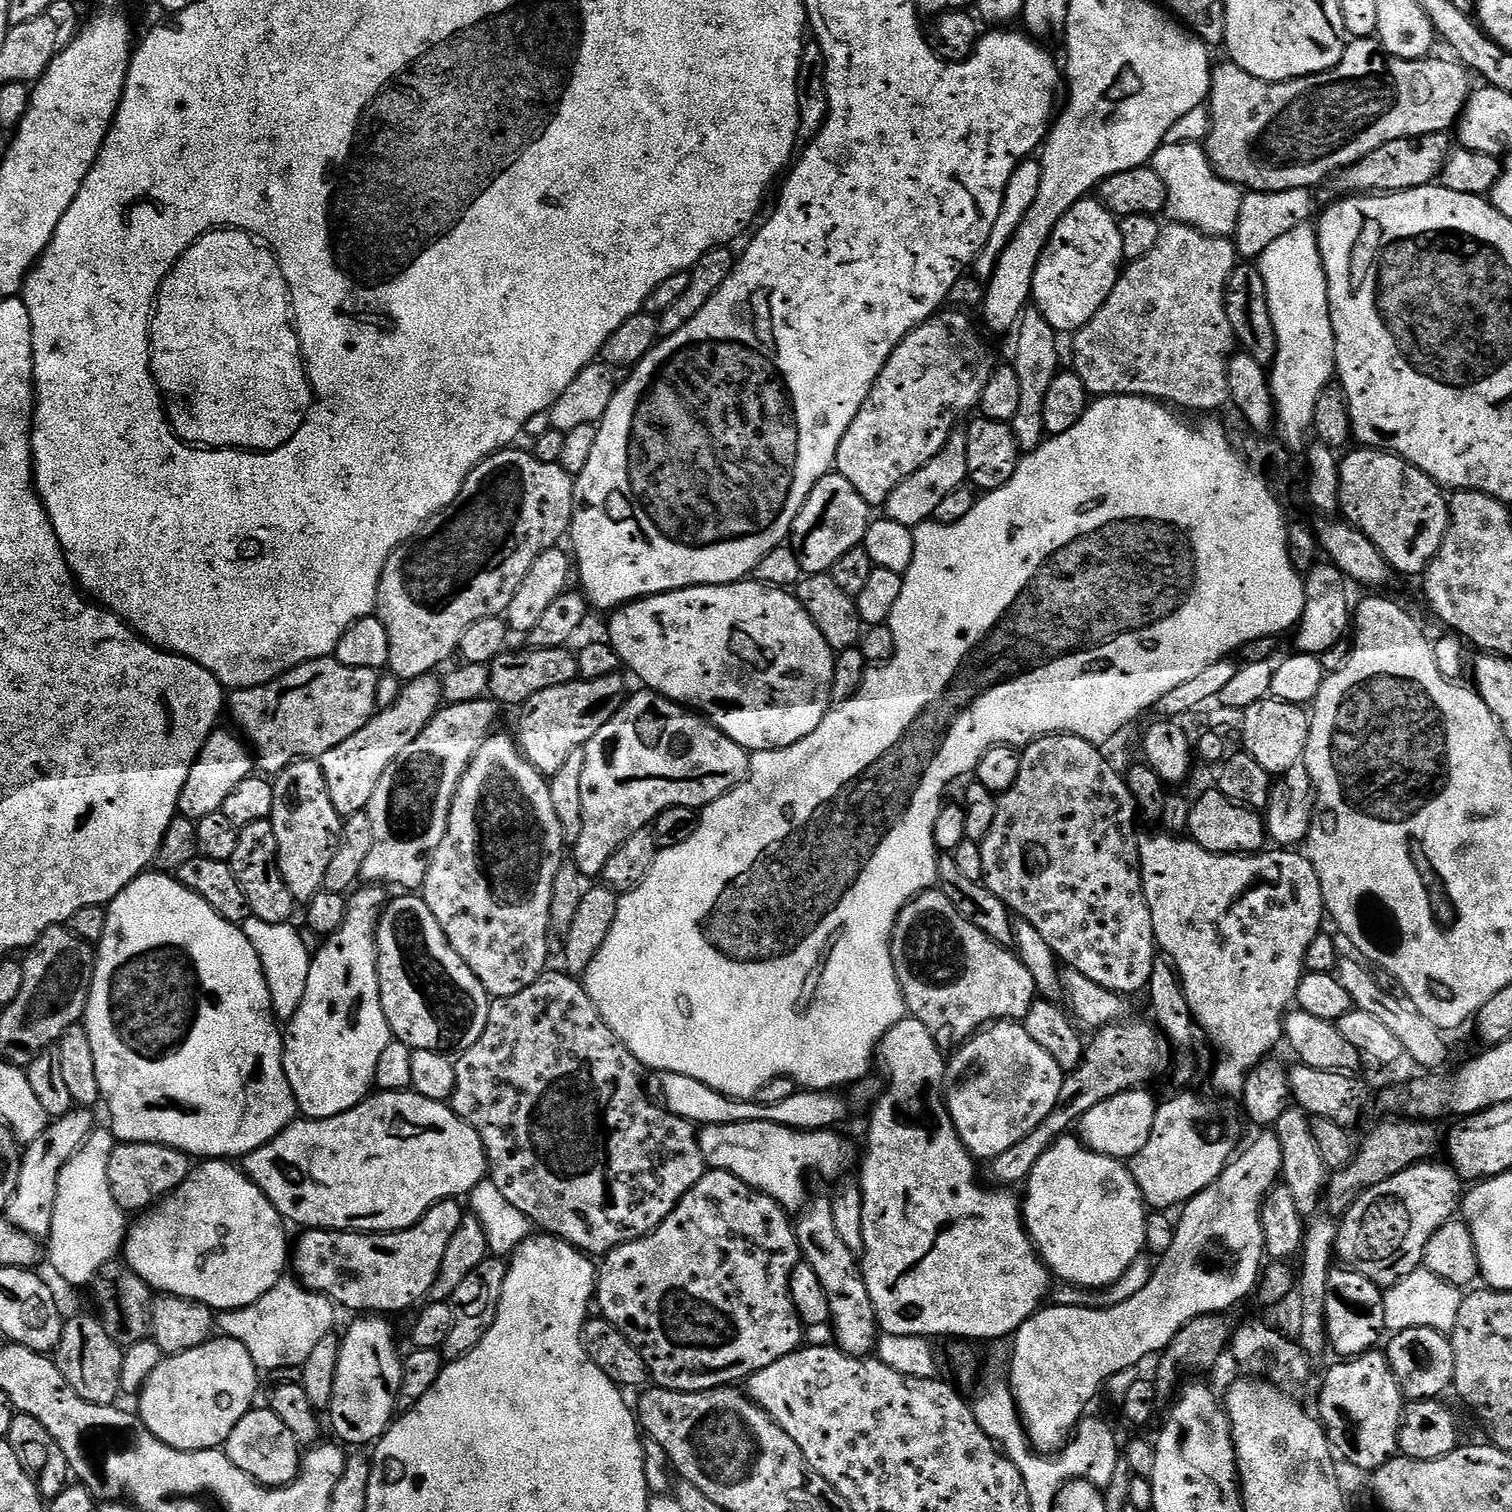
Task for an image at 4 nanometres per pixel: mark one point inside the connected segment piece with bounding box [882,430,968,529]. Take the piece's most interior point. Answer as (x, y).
(916, 501)

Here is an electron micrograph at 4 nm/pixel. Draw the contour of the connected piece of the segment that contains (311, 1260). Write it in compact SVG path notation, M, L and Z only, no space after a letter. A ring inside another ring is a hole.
M456 1198L444 1200L432 1207L418 1224L405 1228L403 1232L329 1232L327 1228L305 1231L304 1237L294 1244L295 1279L310 1291L327 1296L333 1304L345 1304L350 1311L356 1312L352 1314L388 1314L384 1312L415 1309L431 1293L434 1282L440 1276L442 1258L446 1258L446 1246L450 1246L450 1238L454 1238L466 1215L465 1209L460 1209L460 1204L461 1201Z

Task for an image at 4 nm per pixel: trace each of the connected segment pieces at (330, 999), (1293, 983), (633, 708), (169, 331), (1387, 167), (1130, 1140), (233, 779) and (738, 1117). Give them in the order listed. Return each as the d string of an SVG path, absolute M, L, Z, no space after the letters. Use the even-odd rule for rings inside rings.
M364 886L351 893L344 925L334 935L327 937L320 949L315 949L302 1006L298 1006L298 1014L287 1021L283 1033L284 1073L292 1087L301 1117L310 1120L334 1118L362 1103L376 1083L378 1058L394 1040L382 1010L380 975L376 965L376 929L390 899L389 893L384 892L387 891L380 886Z
M1163 834L1164 836L1148 836L1140 840L1140 877L1144 887L1144 897L1150 906L1150 918L1154 926L1156 947L1167 959L1171 960L1176 973L1180 975L1180 984L1184 987L1186 1002L1192 1011L1192 1018L1210 1039L1216 1043L1221 1056L1216 1060L1216 1069L1212 1072L1212 1084L1220 1092L1228 1096L1239 1097L1244 1091L1248 1075L1265 1058L1271 1057L1279 1040L1285 1039L1284 1017L1295 1005L1300 979L1305 974L1304 959L1310 942L1321 935L1320 928L1326 921L1326 909L1322 898L1322 886L1318 874L1314 870L1312 861L1307 855L1296 850L1265 850L1255 854L1229 854L1227 852L1211 852L1191 838L1181 838L1176 834Z
M633 691L623 706L590 738L582 751L582 834L574 846L574 862L582 874L596 878L601 875L612 855L638 830L655 825L656 819L666 810L686 806L703 810L748 777L750 753L738 746L711 719L689 710L685 705L668 700L659 692Z
M220 232L220 236L200 240L200 244L184 256L184 264L176 268L176 276L172 276L172 280L165 278L164 284L164 296L160 296L160 320L156 320L156 372L160 372L160 384L164 384L164 392L168 392L168 404L172 404L172 420L176 420L176 428L180 428L188 440L208 440L208 444L256 444L256 448L264 444L264 448L268 448L268 444L288 440L292 428L300 424L304 408L308 408L308 388L304 388L304 376L300 376L294 333L288 331L285 321L284 280L280 280L280 272L276 272L276 264L272 264L260 248L252 248L252 240L236 236L236 232ZM265 292L270 296L264 301Z
M1431 132L1425 136L1408 136L1405 140L1386 142L1386 146L1378 146L1378 150L1370 150L1370 154L1357 164L1329 176L1319 189L1320 196L1324 202L1335 202L1345 196L1405 192L1439 181L1440 171L1454 151L1454 140L1450 137L1448 132Z
M1143 1087L1132 1088L1122 1094L1114 1094L1114 1098L1106 1098L1106 1102L1098 1102L1098 1106L1086 1110L1086 1114L1078 1121L1078 1137L1084 1147L1100 1155L1109 1156L1123 1162L1132 1157L1150 1142L1150 1130L1154 1130L1154 1114L1158 1103Z
M235 731L232 732L212 732L202 746L194 766L190 766L190 778L186 778L186 786L182 786L179 815L197 821L206 818L206 814L221 811L231 792L241 782L246 782L248 776L253 775L254 753Z
M652 1072L646 1080L646 1091L655 1103L659 1104L670 1114L692 1124L709 1128L710 1126L730 1126L738 1122L774 1122L787 1128L797 1130L832 1130L848 1116L848 1100L844 1094L835 1091L813 1092L811 1090L798 1090L790 1094L783 1102L774 1106L762 1106L752 1100L736 1100L721 1092L715 1092L697 1080L686 1078L682 1074L673 1072Z

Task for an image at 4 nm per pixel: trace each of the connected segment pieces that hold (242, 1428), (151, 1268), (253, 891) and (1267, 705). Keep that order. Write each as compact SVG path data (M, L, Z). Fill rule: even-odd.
M267 1407L259 1408L247 1412L242 1422L234 1426L228 1435L226 1454L234 1467L243 1470L256 1483L270 1488L282 1488L300 1475L302 1445L296 1441L294 1434L290 1434L290 1430L286 1430L282 1418L275 1416Z
M205 1159L201 1164L204 1164L201 1168L200 1165L193 1167L192 1173L188 1175L186 1182L182 1182L182 1186L175 1188L159 1204L147 1209L143 1215L131 1221L128 1234L124 1237L122 1256L132 1267L134 1274L138 1274L138 1278L145 1280L157 1293L181 1296L187 1300L197 1300L213 1310L231 1312L234 1308L245 1308L254 1302L258 1302L258 1298L262 1298L262 1294L266 1294L281 1280L285 1275L284 1267L287 1264L289 1267L290 1264L290 1240L288 1244L288 1236L284 1233L286 1221L280 1215L280 1211L270 1202L270 1198L266 1198L266 1194L262 1194L262 1190L258 1190L258 1186L243 1170L237 1165L236 1168L232 1165L235 1163L229 1162L227 1159Z
M271 819L250 822L240 829L238 846L230 863L234 878L238 878L238 886L242 886L246 893L251 915L262 918L262 922L275 924L287 924L293 919L291 916L298 908L298 901L294 894L290 894L290 886L286 884L286 878L282 878L282 870L278 866L278 837L274 834Z
M1269 698L1262 702L1254 702L1254 706L1243 709L1242 716L1244 725L1240 728L1240 736L1244 739L1243 751L1249 752L1254 762L1262 766L1262 770L1280 778L1302 763L1304 751L1308 749L1310 716L1301 705Z

